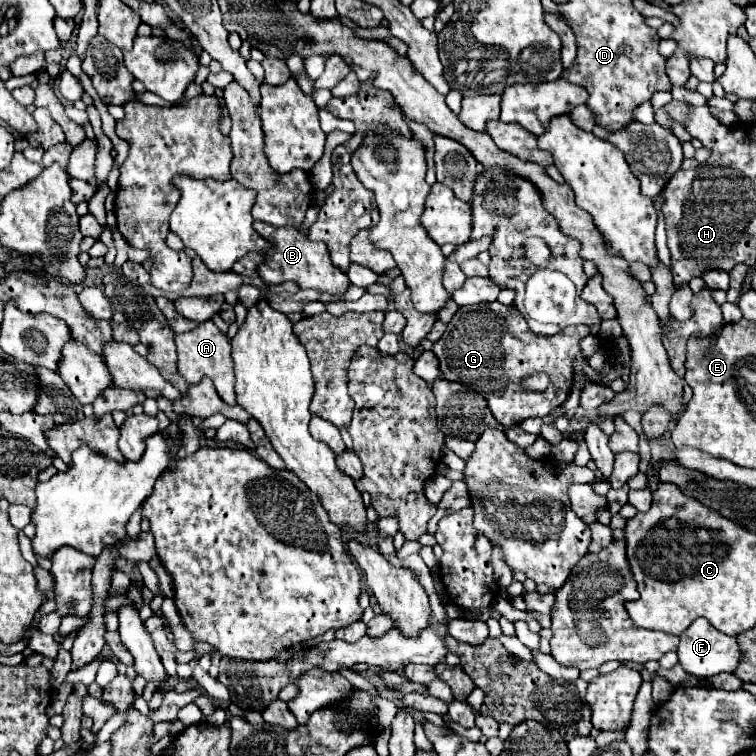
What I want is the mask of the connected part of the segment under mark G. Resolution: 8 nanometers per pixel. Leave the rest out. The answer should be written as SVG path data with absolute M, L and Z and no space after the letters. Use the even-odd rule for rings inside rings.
M495 300L495 302L483 302L483 304L475 304L475 306L461 306L455 312L455 316L451 318L451 322L447 324L445 334L433 344L433 352L441 362L441 378L471 386L475 392L485 396L497 422L501 422L503 426L517 426L525 418L547 416L549 412L553 412L567 400L567 396L571 392L571 384L573 384L573 362L575 362L577 354L581 352L579 342L587 334L589 334L589 326L569 326L555 336L539 336L529 330L523 314L515 306L505 306ZM539 370L549 374L549 378L551 378L549 390L545 390L541 394L523 392L521 384L519 384L521 376L539 372Z

